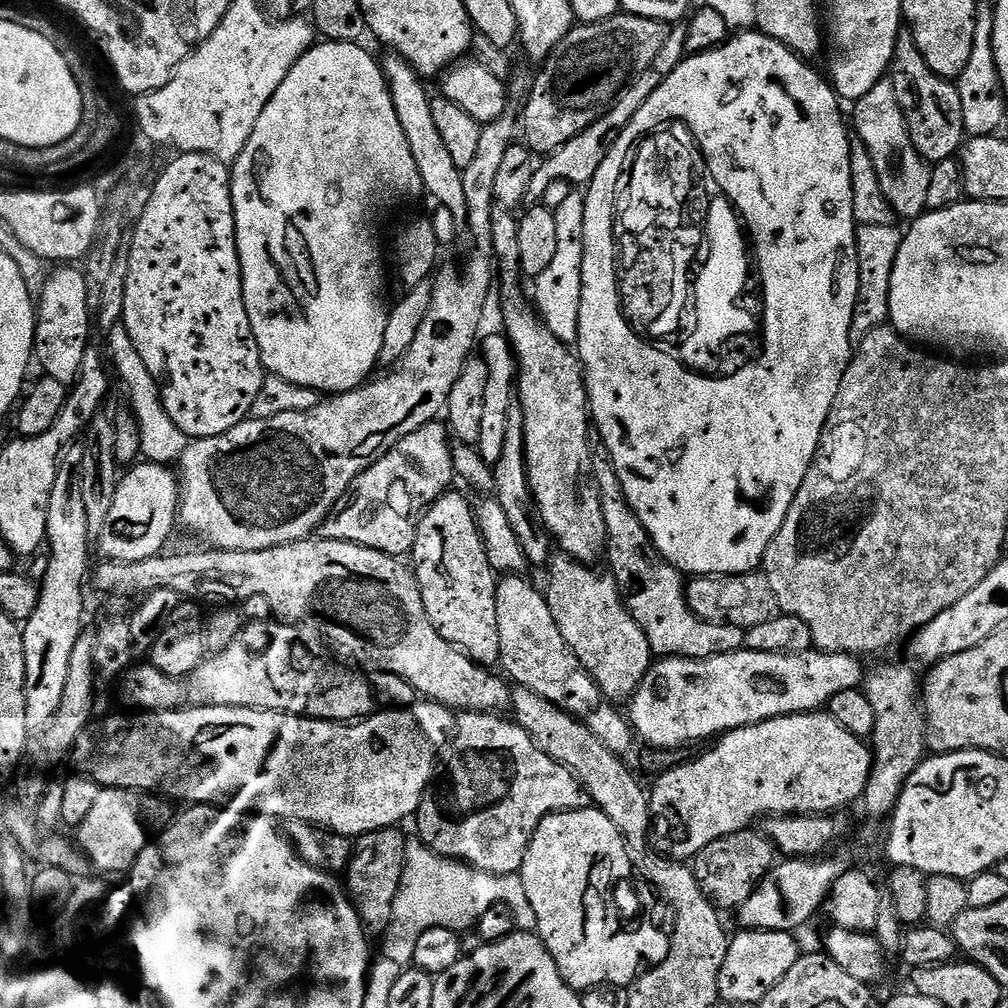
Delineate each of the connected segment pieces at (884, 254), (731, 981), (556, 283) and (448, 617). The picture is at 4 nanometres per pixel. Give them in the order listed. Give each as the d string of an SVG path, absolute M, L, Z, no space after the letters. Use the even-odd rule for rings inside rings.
M895 223L857 227L858 298L854 306L854 318L850 322L850 342L854 346L862 343L866 334L870 334L870 330L878 330L889 323L890 274L894 274L894 258L898 258L898 250L902 250L904 241L904 232L897 228Z
M751 930L737 931L737 936L733 935L728 942L726 950L726 962L722 962L722 970L718 978L718 990L721 1001L729 1000L732 1004L752 1004L759 1005L760 999L786 974L790 974L790 966L798 962L802 955L800 944L791 932L775 932L774 930Z
M574 190L570 198L562 201L561 211L557 215L558 222L558 254L554 254L554 262L550 262L547 270L542 270L540 276L535 277L536 300L534 307L541 320L548 325L563 344L575 345L578 338L578 310L582 306L582 214L586 214L584 193Z
M449 490L435 500L431 506L428 507L424 517L420 519L418 526L418 538L414 542L412 551L410 553L411 563L414 565L416 573L416 581L422 590L422 602L426 606L426 614L430 614L430 622L434 622L434 630L438 630L438 634L442 634L442 638L446 638L446 642L450 642L455 648L460 648L465 654L469 656L475 664L482 664L485 666L496 666L500 662L500 643L498 642L498 610L496 609L496 585L498 583L497 573L493 572L490 566L490 558L488 552L484 548L484 540L480 537L480 528L476 525L476 513L473 505L468 505L468 500L462 493L457 490Z

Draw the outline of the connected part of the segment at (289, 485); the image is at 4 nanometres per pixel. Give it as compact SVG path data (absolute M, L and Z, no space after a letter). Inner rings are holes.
M512 114L499 116L494 122L483 125L480 133L482 134L482 139L478 141L476 156L470 162L470 166L462 169L462 187L464 187L466 193L466 214L468 215L468 225L470 226L470 240L471 243L476 243L476 249L473 250L472 257L465 262L464 269L462 269L461 272L456 268L441 267L439 271L435 273L430 310L426 310L426 319L423 320L422 326L418 329L418 335L414 338L414 346L410 346L410 350L406 350L406 358L402 358L399 364L395 365L395 367L389 371L392 372L389 376L384 376L381 380L373 379L371 382L354 389L353 392L337 392L329 395L327 398L321 399L320 403L313 406L310 410L274 414L274 418L266 418L265 420L257 420L255 418L243 420L238 426L226 430L226 434L218 434L217 436L202 438L201 440L192 440L187 450L182 453L178 461L178 479L180 482L178 520L181 525L185 524L194 535L201 536L206 542L205 545L213 548L221 548L222 550L270 550L274 546L286 546L290 542L309 539L309 537L319 529L320 525L324 523L324 519L331 514L337 502L344 497L346 490L354 482L354 478L358 478L358 474L362 474L367 468L374 466L374 462L378 462L378 458L382 458L382 454L386 454L391 450L399 440L406 438L406 434L414 434L414 430L418 430L418 426L426 426L431 420L437 419L437 417L447 409L448 395L452 389L453 377L462 374L464 363L469 360L473 355L474 349L477 347L478 337L481 335L480 323L484 320L484 307L488 304L488 291L490 291L491 288L493 291L494 288L492 211L498 206L494 198L494 185L496 185L496 176L500 172L506 150L510 150L510 146L517 143L517 117L515 120ZM451 356L452 369L450 372L453 377L450 375L450 372L448 376L447 368L448 359L450 359Z

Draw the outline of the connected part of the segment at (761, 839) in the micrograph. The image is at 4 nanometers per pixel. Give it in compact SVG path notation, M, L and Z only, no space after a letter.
M745 830L730 834L710 842L694 858L694 871L698 886L702 886L705 896L716 905L717 909L739 909L741 904L754 894L754 890L768 877L768 871L777 863L778 849L763 831Z

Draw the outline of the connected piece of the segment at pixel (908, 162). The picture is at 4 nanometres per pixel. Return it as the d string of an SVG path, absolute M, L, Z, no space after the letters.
M891 79L880 80L879 84L874 86L874 90L870 90L864 98L855 101L853 108L852 126L855 135L867 148L887 202L899 217L904 216L906 220L923 215L930 187L931 167L914 150L905 115L898 105Z

